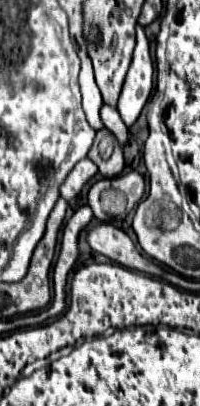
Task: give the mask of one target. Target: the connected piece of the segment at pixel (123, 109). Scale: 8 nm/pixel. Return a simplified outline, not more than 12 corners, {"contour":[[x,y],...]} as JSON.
{"contour":[[144,28],[118,100],[128,126],[150,96],[154,66]]}

